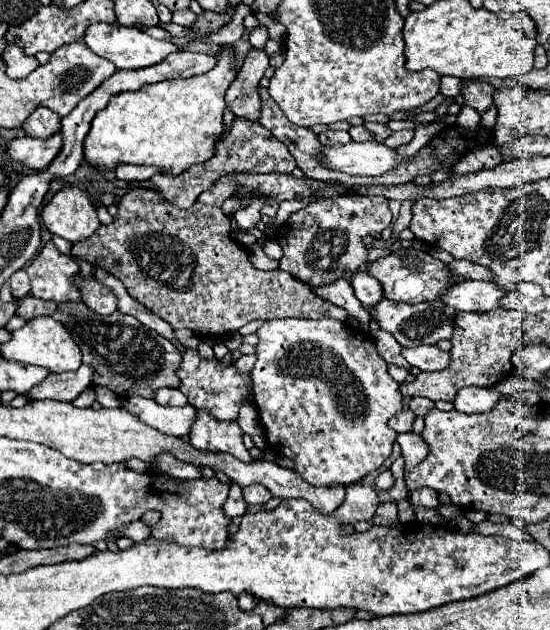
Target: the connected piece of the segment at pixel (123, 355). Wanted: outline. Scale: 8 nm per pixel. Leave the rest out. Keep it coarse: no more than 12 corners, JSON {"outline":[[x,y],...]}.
{"outline":[[24,297],[54,315],[118,397],[180,387],[178,347],[120,311]]}

